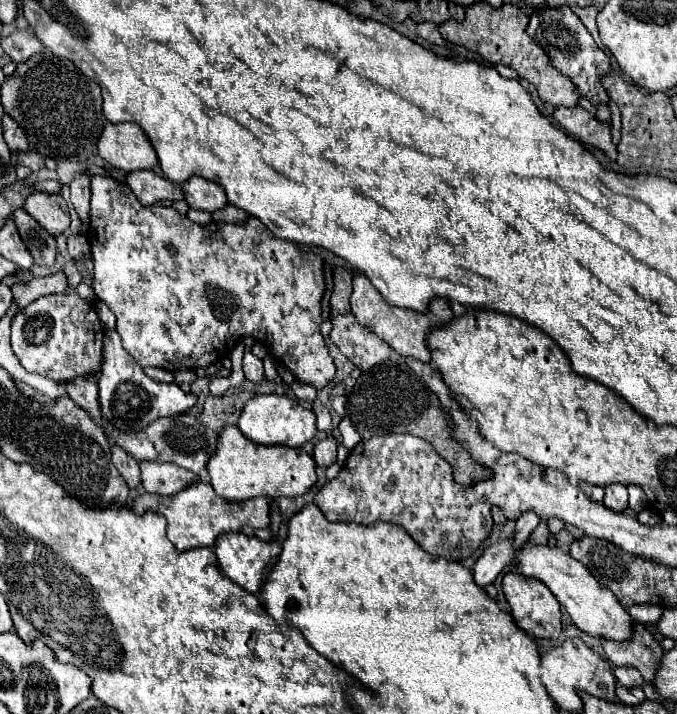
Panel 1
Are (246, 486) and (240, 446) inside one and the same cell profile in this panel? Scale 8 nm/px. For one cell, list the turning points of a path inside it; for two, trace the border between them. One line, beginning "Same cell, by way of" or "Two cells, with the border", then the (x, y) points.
Same cell, by way of (246, 478)

